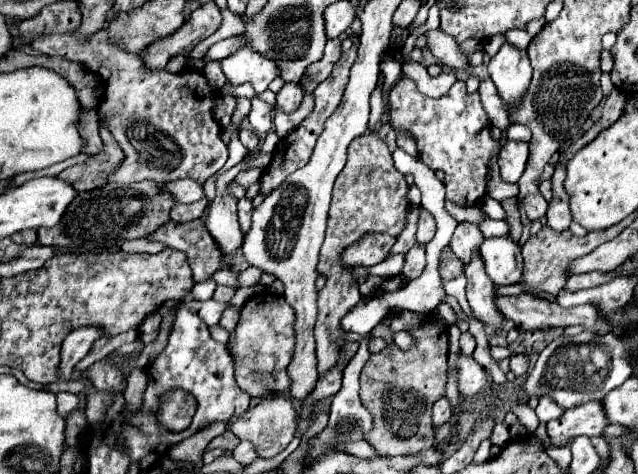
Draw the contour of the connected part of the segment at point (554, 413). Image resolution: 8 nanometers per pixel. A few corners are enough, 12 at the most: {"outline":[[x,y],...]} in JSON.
{"outline":[[541,398],[537,404],[539,422],[559,418],[563,410],[553,400]]}

